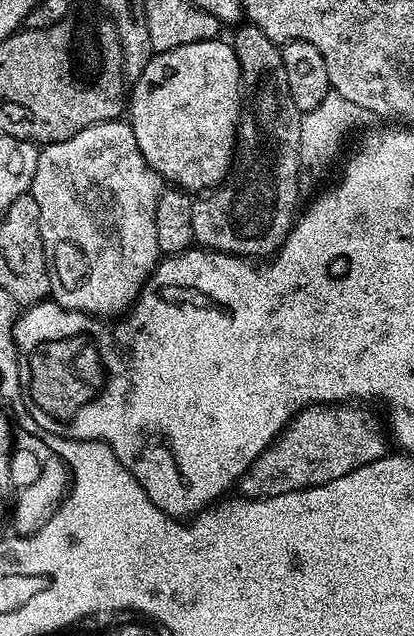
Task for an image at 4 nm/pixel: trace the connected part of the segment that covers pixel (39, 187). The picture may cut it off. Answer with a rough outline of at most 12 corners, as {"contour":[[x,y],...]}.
{"contour":[[126,120],[40,148],[50,300],[126,314],[165,182]]}

